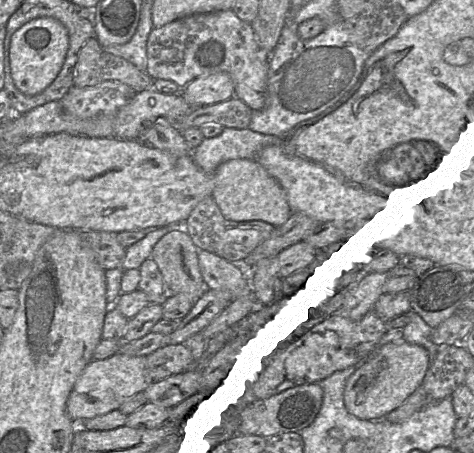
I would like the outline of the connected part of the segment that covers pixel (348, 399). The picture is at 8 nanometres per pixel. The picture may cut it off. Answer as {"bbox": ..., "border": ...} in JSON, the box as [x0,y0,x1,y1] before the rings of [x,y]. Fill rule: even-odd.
{"bbox":[343,342,429,419],"border":[[[390,342],[377,347],[368,361],[346,381],[343,401],[346,410],[363,419],[379,419],[399,407],[422,383],[429,366],[429,354],[422,346],[405,342]]]}

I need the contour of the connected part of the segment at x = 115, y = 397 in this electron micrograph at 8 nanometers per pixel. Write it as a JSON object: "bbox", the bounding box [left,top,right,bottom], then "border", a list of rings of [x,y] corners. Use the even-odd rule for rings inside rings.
{"bbox":[67,353,154,423],"border":[[[117,353],[105,360],[93,360],[68,397],[67,414],[75,423],[84,423],[119,410],[125,402],[145,392],[152,383],[154,381],[150,377],[148,357]]]}

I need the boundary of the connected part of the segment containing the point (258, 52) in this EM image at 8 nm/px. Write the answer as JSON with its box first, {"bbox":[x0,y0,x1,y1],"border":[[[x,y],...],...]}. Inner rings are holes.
{"bbox":[146,9,269,110],"border":[[[233,9],[194,14],[177,19],[162,27],[153,28],[147,42],[147,58],[146,72],[154,80],[170,80],[179,87],[185,88],[198,77],[226,72],[234,82],[236,98],[245,102],[252,110],[261,110],[266,105],[268,99],[269,54],[257,43],[252,25],[239,19]]]}

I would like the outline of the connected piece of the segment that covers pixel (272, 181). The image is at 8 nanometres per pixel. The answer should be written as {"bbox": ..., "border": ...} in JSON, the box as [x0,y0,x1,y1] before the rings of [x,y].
{"bbox":[212,159,294,227],"border":[[[234,159],[220,164],[215,171],[212,196],[223,216],[234,222],[266,222],[280,227],[294,214],[286,190],[256,159]]]}

